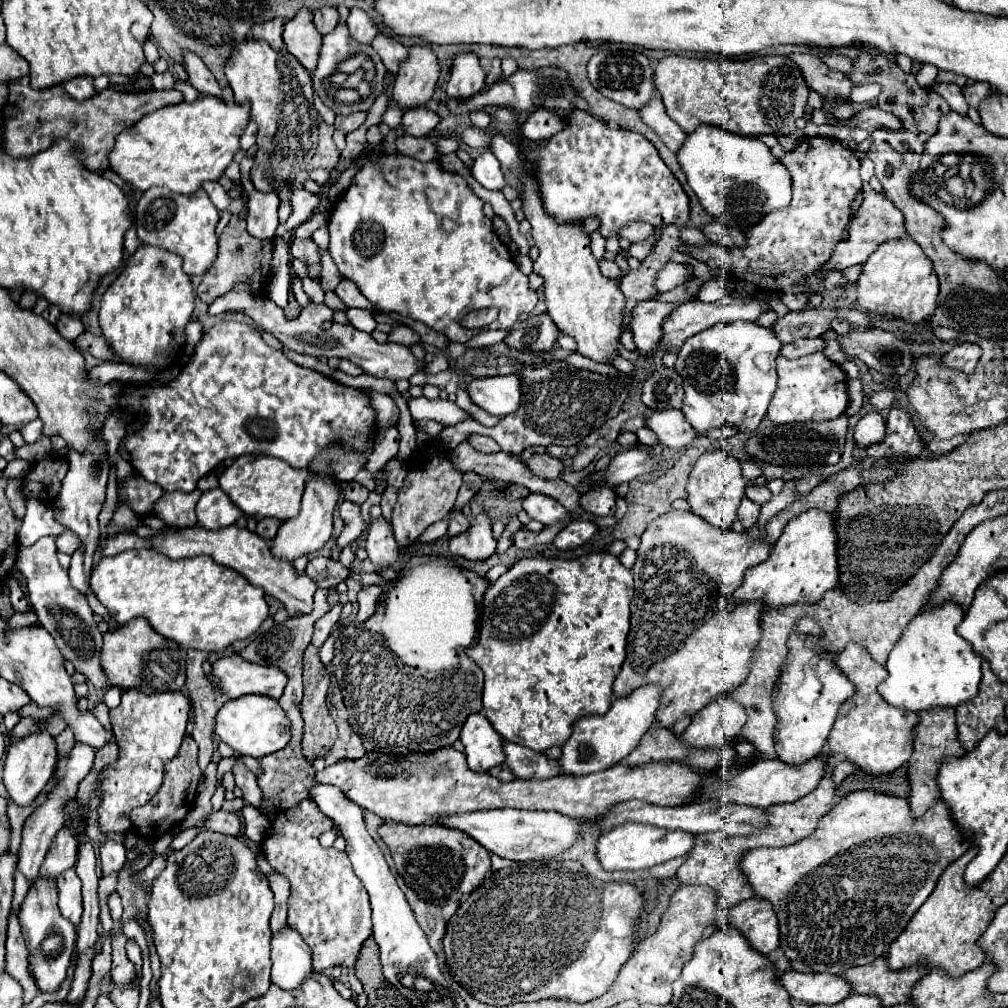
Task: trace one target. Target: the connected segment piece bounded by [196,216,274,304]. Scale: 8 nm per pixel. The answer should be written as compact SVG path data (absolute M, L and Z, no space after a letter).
M232 216L228 226L224 228L224 232L220 234L218 256L212 262L212 266L206 270L200 286L196 288L198 298L206 304L212 304L220 294L226 294L234 284L240 284L240 282L250 282L254 294L264 294L264 288L266 288L266 282L270 276L272 246L274 246L272 240L268 244L264 244L262 240L250 236L246 230L246 220Z

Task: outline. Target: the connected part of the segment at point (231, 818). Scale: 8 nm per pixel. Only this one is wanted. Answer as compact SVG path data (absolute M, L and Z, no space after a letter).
M224 810L214 812L208 820L206 826L200 830L216 830L220 834L230 834L230 836L242 836L242 824L238 814L230 814Z

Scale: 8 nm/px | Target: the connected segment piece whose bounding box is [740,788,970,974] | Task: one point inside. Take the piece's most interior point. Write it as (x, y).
(842, 896)

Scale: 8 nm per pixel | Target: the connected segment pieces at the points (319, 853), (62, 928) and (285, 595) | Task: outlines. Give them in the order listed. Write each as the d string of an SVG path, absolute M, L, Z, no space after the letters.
M306 798L300 804L280 812L262 842L262 852L270 866L284 874L290 880L290 900L288 900L288 924L300 932L304 942L312 950L312 968L322 972L322 968L346 966L350 970L350 988L356 990L354 994L362 994L362 984L354 976L354 962L362 948L362 942L372 934L372 920L370 920L370 902L368 892L364 890L362 882L352 874L352 864L348 862L346 852L338 852L336 848L322 848L318 836L330 828L330 820L320 814L318 806Z
M38 876L30 888L26 898L20 904L18 920L22 926L22 934L28 946L28 960L32 966L32 976L36 978L40 992L56 992L66 978L66 970L72 960L72 952L76 946L76 928L72 922L64 920L58 910L58 894L56 880L48 880Z
M192 526L192 528L178 530L178 532L170 530L162 536L152 538L152 548L160 554L166 554L168 558L174 558L174 560L208 554L218 564L240 572L248 582L264 588L268 594L278 598L286 606L288 614L294 616L294 618L306 616L314 610L314 592L318 590L318 584L310 576L306 576L304 572L298 574L292 562L286 562L284 558L276 558L270 550L270 542L262 540L260 536L252 534L246 528L226 526L226 528L220 528L220 530L208 530L208 528L202 528L202 526Z

